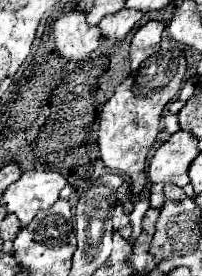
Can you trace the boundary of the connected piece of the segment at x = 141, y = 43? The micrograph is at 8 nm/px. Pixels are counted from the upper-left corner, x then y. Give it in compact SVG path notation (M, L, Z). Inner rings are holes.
M148 21L142 25L130 43L130 67L132 72L137 72L140 63L154 55L160 49L160 35L164 31L164 23L160 21Z

